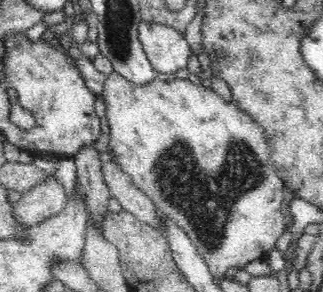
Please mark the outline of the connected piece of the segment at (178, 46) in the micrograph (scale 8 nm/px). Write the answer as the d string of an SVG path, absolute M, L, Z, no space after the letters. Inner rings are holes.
M144 19L140 21L137 31L155 71L172 74L180 68L186 68L192 51L181 32L165 24L149 23Z

